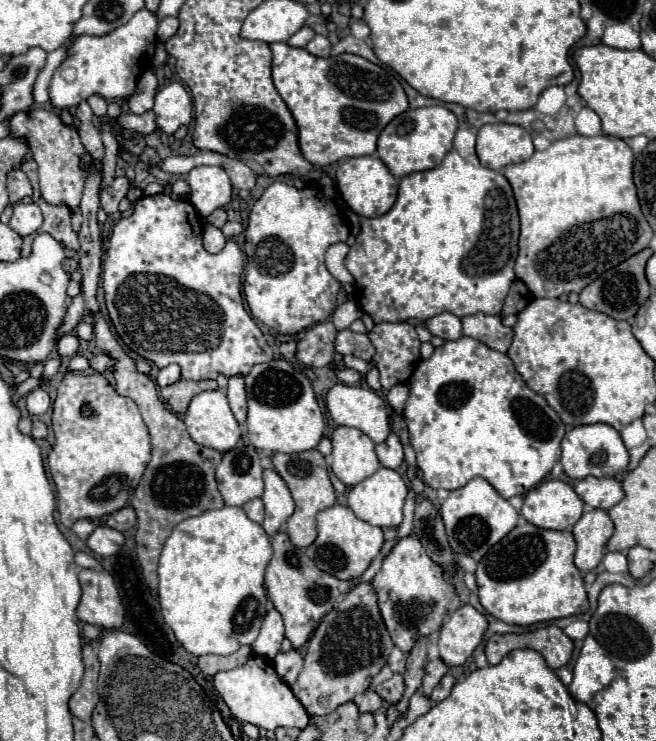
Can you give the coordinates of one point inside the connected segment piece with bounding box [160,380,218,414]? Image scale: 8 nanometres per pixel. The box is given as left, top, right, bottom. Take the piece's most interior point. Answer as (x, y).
(178, 396)

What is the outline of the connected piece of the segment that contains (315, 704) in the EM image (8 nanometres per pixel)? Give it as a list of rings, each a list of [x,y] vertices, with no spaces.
[[[360,582],[344,600],[328,612],[306,646],[304,668],[292,686],[294,696],[302,702],[310,716],[334,712],[340,704],[354,700],[356,694],[368,690],[372,678],[386,664],[394,642],[384,626],[378,610],[378,598],[372,582]]]

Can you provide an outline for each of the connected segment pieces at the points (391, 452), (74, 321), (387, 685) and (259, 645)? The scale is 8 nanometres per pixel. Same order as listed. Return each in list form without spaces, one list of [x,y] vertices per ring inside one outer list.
[[[390,432],[390,436],[382,444],[376,444],[376,454],[380,464],[386,468],[398,468],[404,462],[402,444],[394,432]]]
[[[78,294],[78,296],[74,296],[74,298],[72,298],[72,304],[68,306],[66,320],[64,320],[64,324],[60,326],[58,338],[60,338],[60,336],[64,336],[66,332],[72,332],[72,330],[78,326],[78,322],[80,322],[80,318],[82,318],[84,310],[86,310],[86,306],[84,306],[84,298],[82,298],[80,294]]]
[[[394,674],[390,680],[380,682],[374,690],[376,690],[376,694],[378,694],[382,700],[386,700],[388,704],[396,704],[396,702],[400,700],[402,692],[404,692],[404,680],[402,680],[400,674]]]
[[[272,610],[264,618],[264,624],[260,628],[260,634],[252,642],[250,648],[252,648],[254,654],[272,660],[280,652],[282,640],[284,640],[284,622],[282,622],[282,616],[276,610]]]

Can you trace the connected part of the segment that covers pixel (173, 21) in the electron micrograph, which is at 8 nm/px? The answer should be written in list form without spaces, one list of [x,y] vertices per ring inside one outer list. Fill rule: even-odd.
[[[164,18],[164,20],[160,20],[160,24],[158,24],[158,40],[160,42],[170,40],[176,34],[176,30],[178,30],[178,18]]]

